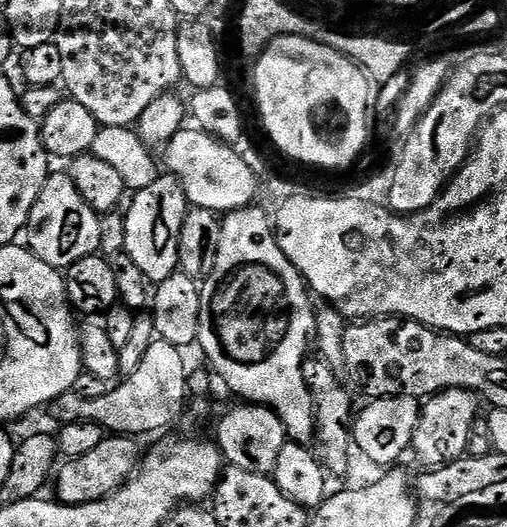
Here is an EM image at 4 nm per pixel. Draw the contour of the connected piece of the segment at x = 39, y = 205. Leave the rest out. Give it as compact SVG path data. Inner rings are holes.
M51 173L40 191L40 197L36 198L36 205L32 206L24 238L30 250L36 253L36 257L40 257L40 261L48 261L48 265L65 269L76 265L76 261L84 257L99 254L101 224L98 212L89 207L84 197L80 197L69 174Z

